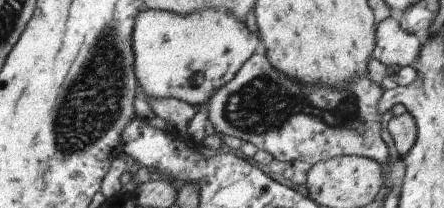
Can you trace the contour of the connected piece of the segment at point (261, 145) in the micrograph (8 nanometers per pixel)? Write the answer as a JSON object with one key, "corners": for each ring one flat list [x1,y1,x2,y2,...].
{"corners":[[253,54,237,75,220,87,208,101,208,119,216,131,224,135,250,141,259,150,270,153,275,159,286,162,304,161,313,165,341,156,365,156,380,164,389,157,388,147,381,138,383,114,377,109,383,92,377,82,371,86,369,76,354,78,352,82,334,90,322,86,308,86,279,73,265,55]]}

